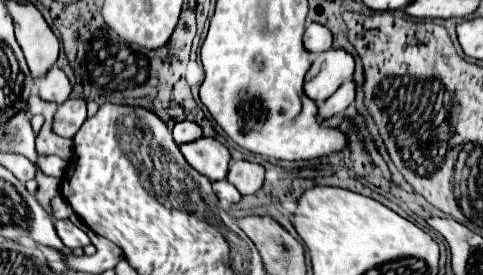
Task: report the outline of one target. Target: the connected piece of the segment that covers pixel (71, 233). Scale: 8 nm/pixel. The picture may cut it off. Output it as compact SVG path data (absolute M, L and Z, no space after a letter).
M57 220L55 222L55 230L57 230L59 238L63 240L63 244L67 248L71 248L71 250L75 250L79 246L83 248L83 246L87 246L91 242L89 236L83 230L79 230L71 220Z

